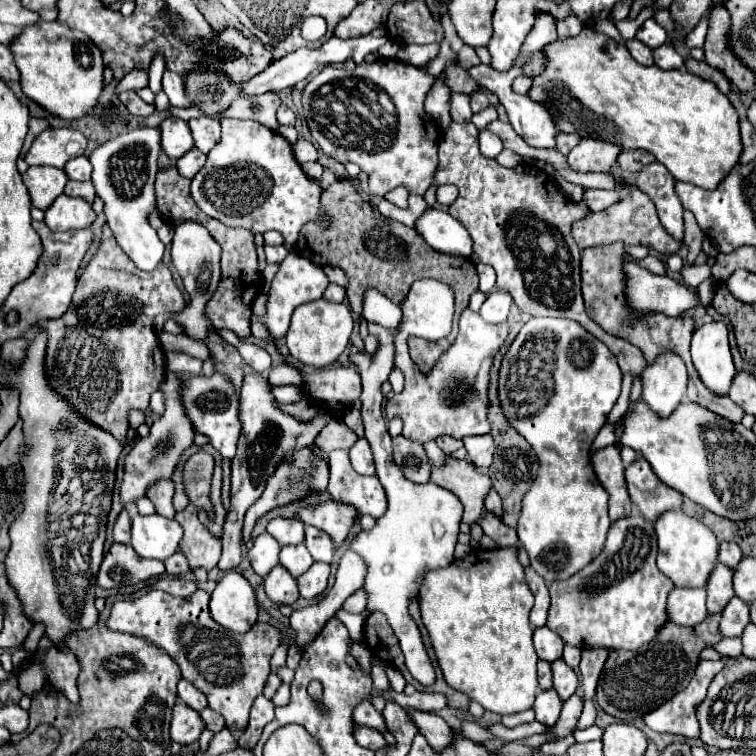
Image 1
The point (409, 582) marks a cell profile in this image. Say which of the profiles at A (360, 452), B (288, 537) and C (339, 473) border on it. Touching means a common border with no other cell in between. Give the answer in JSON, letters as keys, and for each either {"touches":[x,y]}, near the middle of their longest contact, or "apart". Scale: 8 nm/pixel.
{"A":{"touches":[371,454]},"B":"apart","C":{"touches":[384,494]}}

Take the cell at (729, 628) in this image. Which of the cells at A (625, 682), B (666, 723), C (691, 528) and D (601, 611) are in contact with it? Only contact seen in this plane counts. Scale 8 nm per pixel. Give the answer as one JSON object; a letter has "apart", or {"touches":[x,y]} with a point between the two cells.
{"A":{"touches":[718,627]},"B":"apart","C":"apart","D":"apart"}

